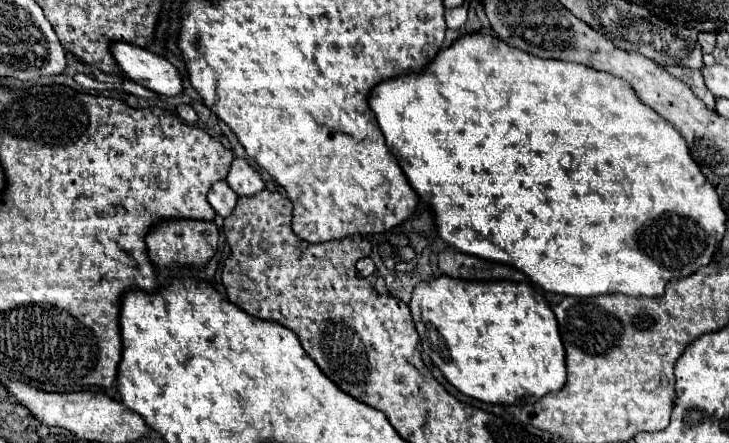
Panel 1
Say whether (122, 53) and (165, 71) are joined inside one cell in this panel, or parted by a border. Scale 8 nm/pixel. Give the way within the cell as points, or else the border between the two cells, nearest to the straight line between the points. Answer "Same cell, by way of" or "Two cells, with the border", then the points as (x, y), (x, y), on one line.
Same cell, by way of (152, 72)

